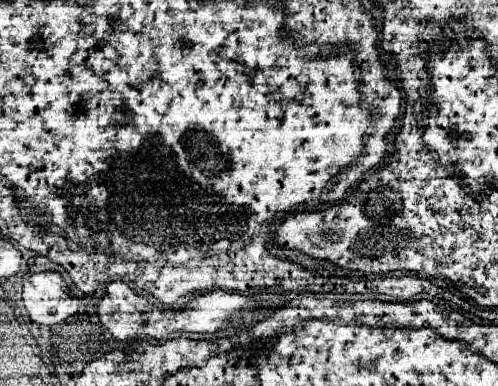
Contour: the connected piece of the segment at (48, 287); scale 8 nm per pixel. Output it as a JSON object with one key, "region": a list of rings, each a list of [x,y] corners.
{"region":[[[58,271],[32,273],[24,281],[22,301],[32,321],[42,325],[62,323],[80,309],[80,299],[70,295],[68,285]]]}

